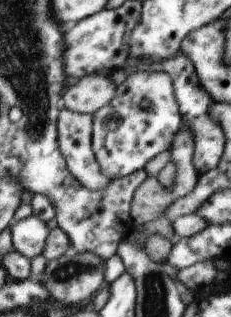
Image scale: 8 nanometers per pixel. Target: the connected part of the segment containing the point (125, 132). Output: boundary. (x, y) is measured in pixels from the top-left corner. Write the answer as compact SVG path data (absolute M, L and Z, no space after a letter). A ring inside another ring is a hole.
M140 69L132 71L127 74L122 83L116 86L114 97L91 114L91 146L99 170L108 180L127 176L132 171L136 172L136 169L140 169L156 153L169 149L181 123L182 115L179 113L179 105L175 99L175 89L170 77L158 71L156 73L144 73ZM144 100L148 102L148 106L141 108L140 103Z

